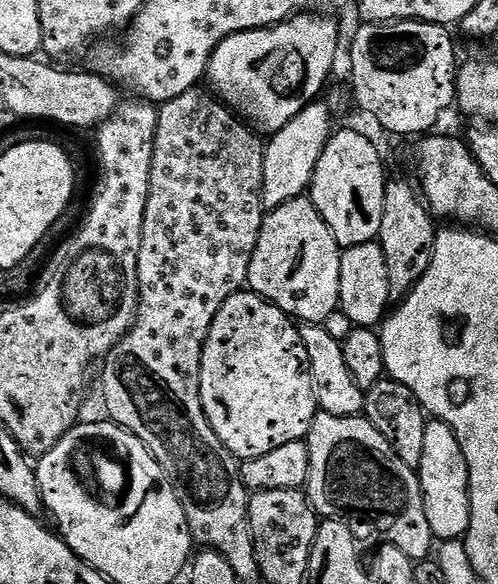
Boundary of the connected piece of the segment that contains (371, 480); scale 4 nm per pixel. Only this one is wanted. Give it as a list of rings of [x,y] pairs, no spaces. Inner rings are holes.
[[[323,411],[317,412],[312,430],[306,438],[310,451],[310,471],[306,492],[308,501],[317,514],[324,519],[349,519],[348,517],[365,517],[372,521],[374,528],[380,532],[384,545],[393,545],[402,551],[412,562],[426,561],[433,556],[434,538],[430,531],[430,522],[426,520],[426,507],[422,499],[420,474],[417,470],[406,467],[402,459],[386,443],[382,431],[374,427],[368,418],[335,417]]]

